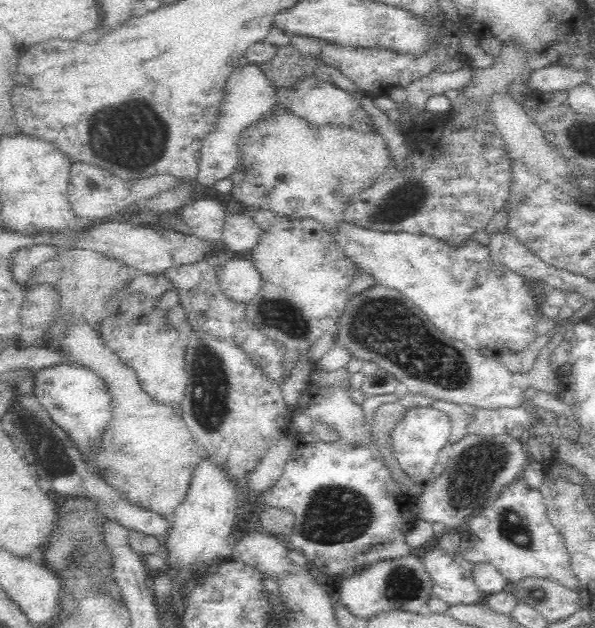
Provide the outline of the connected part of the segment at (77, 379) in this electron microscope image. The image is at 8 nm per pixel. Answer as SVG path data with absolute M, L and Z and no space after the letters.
M58 362L42 366L33 372L33 393L49 412L52 420L59 424L84 453L88 440L110 420L110 396L104 381L88 367L72 362Z

